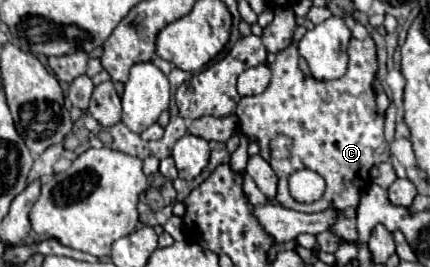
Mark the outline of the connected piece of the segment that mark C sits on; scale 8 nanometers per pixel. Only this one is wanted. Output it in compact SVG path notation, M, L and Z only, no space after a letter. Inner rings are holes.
M351 38L349 48L349 68L343 78L321 82L315 78L305 78L297 66L299 52L289 46L281 50L271 64L271 82L263 94L241 98L237 104L237 118L241 130L249 136L249 140L259 140L261 156L267 160L267 138L275 138L277 134L285 134L293 138L291 156L289 158L271 158L269 164L279 178L277 200L283 208L299 210L299 212L321 212L329 206L335 206L341 216L331 228L345 242L357 240L355 214L359 206L361 188L369 184L369 170L375 164L389 160L389 144L383 136L383 116L375 112L375 92L373 78L377 74L377 58L375 58L375 42L373 38L355 40ZM309 168L325 178L327 190L313 204L299 204L291 198L287 180L299 170Z

